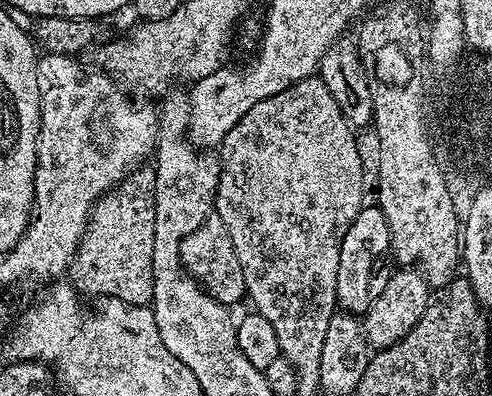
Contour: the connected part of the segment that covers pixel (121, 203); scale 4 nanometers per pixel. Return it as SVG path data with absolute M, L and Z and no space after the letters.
M142 164L93 205L89 223L85 225L67 271L68 281L73 283L78 294L90 294L96 300L123 300L132 306L152 303L156 175L152 165Z

